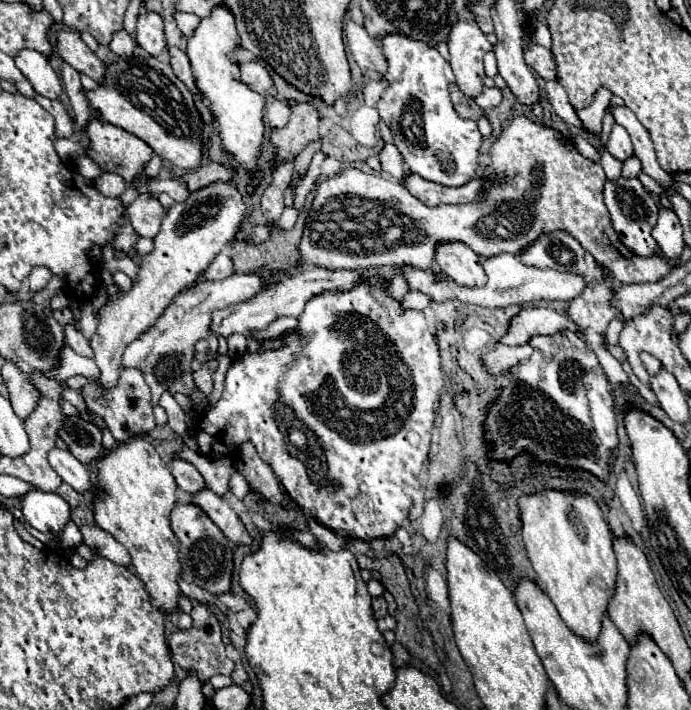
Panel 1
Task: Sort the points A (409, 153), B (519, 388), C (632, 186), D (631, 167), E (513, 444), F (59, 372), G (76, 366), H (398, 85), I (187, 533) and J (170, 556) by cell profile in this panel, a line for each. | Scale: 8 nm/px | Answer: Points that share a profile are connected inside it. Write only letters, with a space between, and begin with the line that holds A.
A H
B E
C
D
F G
I
J

